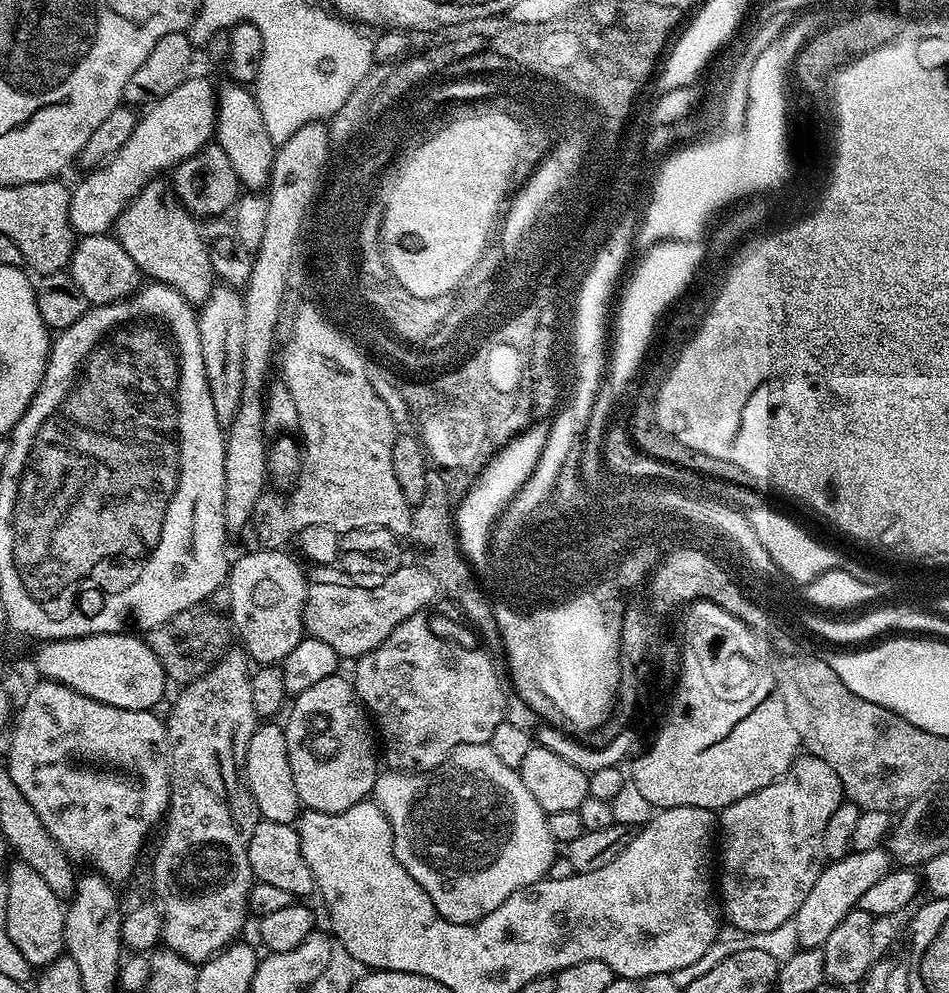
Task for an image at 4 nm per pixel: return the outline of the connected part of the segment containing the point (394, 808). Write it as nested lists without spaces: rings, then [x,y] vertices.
[[[488,743],[458,746],[437,768],[432,769],[430,774],[413,774],[399,770],[385,771],[376,777],[375,798],[380,803],[381,810],[384,811],[381,812],[383,819],[387,820],[388,825],[392,828],[394,854],[398,858],[398,862],[402,862],[406,874],[410,874],[410,878],[414,878],[414,882],[418,882],[418,886],[422,890],[426,890],[426,894],[430,898],[430,902],[434,902],[438,914],[455,924],[475,924],[476,921],[486,918],[486,914],[498,910],[498,906],[502,906],[502,902],[506,902],[506,898],[510,898],[510,894],[545,879],[551,873],[548,871],[551,870],[552,863],[556,860],[558,845],[556,839],[550,834],[548,817],[542,810],[542,806],[538,806],[538,802],[534,802],[534,794],[530,794],[530,790],[526,790],[526,782],[522,782],[519,771],[505,766]]]

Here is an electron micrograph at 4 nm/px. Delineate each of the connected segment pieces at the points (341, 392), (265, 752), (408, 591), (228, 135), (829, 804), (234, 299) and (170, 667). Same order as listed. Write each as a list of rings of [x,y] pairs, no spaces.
[[[296,310],[292,318],[292,333],[284,344],[280,366],[284,370],[282,383],[289,388],[297,407],[303,460],[288,501],[275,496],[270,490],[264,490],[254,502],[250,531],[256,535],[260,543],[257,545],[264,550],[283,549],[284,543],[306,526],[330,526],[330,530],[341,534],[363,528],[381,528],[390,530],[398,537],[407,537],[412,530],[413,508],[406,502],[406,494],[402,494],[398,478],[394,478],[394,465],[390,458],[398,426],[390,418],[386,402],[374,394],[374,386],[370,386],[370,378],[366,376],[363,358],[327,324],[321,323],[319,316],[313,315],[312,311]]]
[[[276,722],[257,723],[254,734],[246,746],[242,779],[249,794],[254,798],[261,817],[270,822],[282,822],[295,825],[302,811],[298,793],[294,788],[294,777],[290,770],[287,753],[286,734],[283,727]]]
[[[405,563],[394,574],[381,576],[375,582],[354,582],[353,577],[336,566],[316,566],[311,569],[304,607],[304,630],[307,635],[327,642],[341,658],[359,658],[374,650],[406,618],[431,609],[432,599],[438,596],[436,580],[419,563]]]
[[[235,82],[227,83],[218,88],[214,140],[226,150],[226,158],[230,158],[230,166],[234,166],[234,174],[238,174],[241,185],[248,190],[260,190],[267,185],[272,173],[276,148],[270,134],[266,134],[266,122],[253,89]]]
[[[797,755],[796,760],[770,786],[730,802],[730,806],[718,812],[718,904],[722,916],[737,928],[737,933],[765,932],[782,926],[782,922],[793,919],[818,882],[818,874],[823,870],[826,857],[822,850],[822,834],[826,834],[826,822],[830,814],[845,803],[844,786],[838,774],[821,756]]]
[[[213,287],[210,298],[202,305],[198,312],[198,334],[202,338],[202,362],[206,366],[206,378],[210,386],[210,399],[214,402],[214,414],[218,416],[221,426],[228,426],[235,418],[239,399],[242,398],[243,384],[243,330],[244,298],[235,287]]]
[[[197,606],[180,611],[164,624],[151,629],[146,636],[155,656],[162,662],[164,674],[169,681],[183,686],[198,678],[219,660],[229,647],[230,628],[224,621],[206,606]]]

